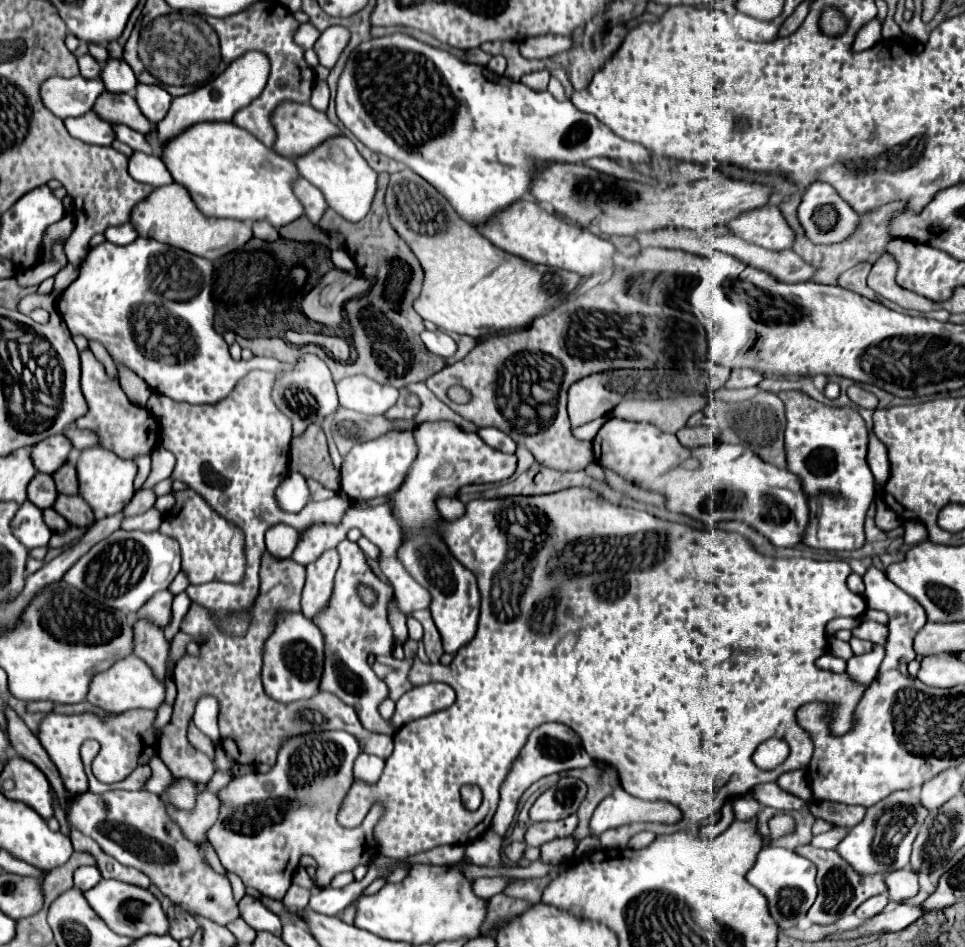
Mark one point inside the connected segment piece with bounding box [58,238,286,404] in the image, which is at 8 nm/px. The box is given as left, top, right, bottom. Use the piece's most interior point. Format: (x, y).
(150, 304)

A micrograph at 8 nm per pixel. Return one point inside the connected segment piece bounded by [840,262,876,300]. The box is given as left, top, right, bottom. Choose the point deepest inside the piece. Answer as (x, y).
(854, 278)

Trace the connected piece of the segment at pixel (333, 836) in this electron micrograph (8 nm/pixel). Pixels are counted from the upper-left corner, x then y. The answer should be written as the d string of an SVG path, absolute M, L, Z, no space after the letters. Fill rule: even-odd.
M344 730L312 732L286 740L278 752L276 766L268 774L232 778L218 792L222 804L220 814L208 830L208 840L222 866L238 874L244 886L282 900L302 854L310 854L316 860L324 886L338 872L350 872L358 864L370 864L376 856L372 854L376 852L372 834L366 834L362 826L344 828L336 820L338 808L352 786L352 764L360 752L358 738Z

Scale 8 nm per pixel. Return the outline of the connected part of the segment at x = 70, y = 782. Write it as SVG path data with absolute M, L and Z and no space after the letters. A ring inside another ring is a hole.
M136 708L136 710L126 710L120 714L110 714L110 716L96 716L92 712L84 714L72 714L72 716L62 716L62 714L48 714L38 732L38 740L48 752L50 760L60 772L60 778L64 782L64 788L70 794L80 794L88 792L88 780L84 774L84 766L80 760L80 746L86 738L98 740L100 751L92 762L92 772L100 782L114 784L120 782L132 774L134 770L134 752L138 752L138 766L144 766L158 754L158 734L154 730L154 720L156 720L156 710L146 710L146 708Z

